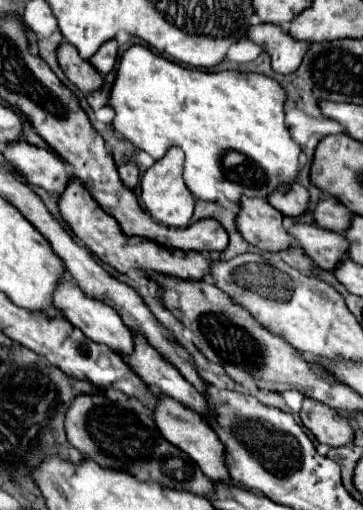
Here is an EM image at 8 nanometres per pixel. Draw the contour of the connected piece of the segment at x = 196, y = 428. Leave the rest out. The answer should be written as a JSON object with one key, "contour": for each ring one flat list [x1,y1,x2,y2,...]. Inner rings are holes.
{"contour":[[160,394,160,402,154,410,154,420,162,432,162,436,178,446,180,450,184,450,200,468,202,472,212,480,212,482,226,482,226,484,232,484,232,478,230,478,230,470,226,468,226,462,224,462,224,444,220,442,218,434,210,428,210,424,200,418,194,410,182,406,180,402,176,402,174,398,166,396,166,394]]}

